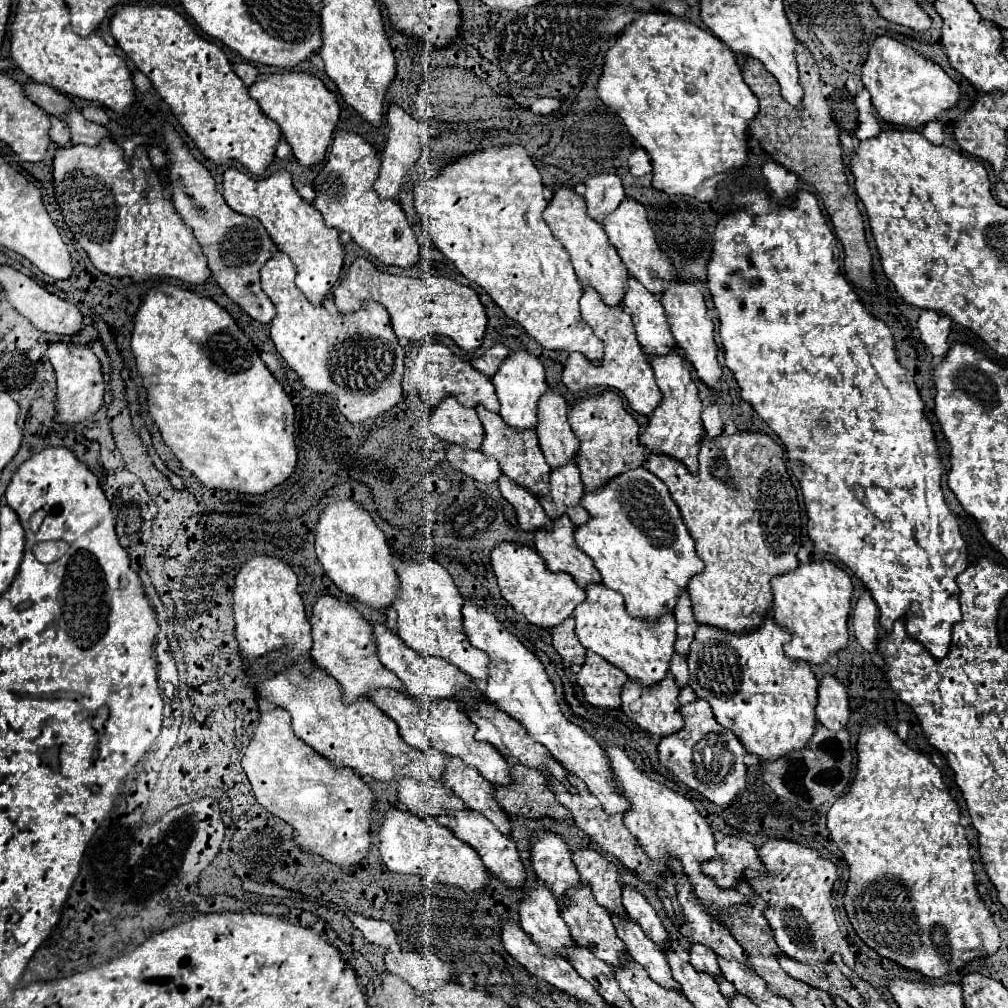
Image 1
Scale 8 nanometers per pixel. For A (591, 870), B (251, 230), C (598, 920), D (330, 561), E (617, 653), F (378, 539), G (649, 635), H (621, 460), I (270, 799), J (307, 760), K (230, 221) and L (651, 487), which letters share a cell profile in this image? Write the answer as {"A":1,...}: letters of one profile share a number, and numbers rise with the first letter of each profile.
{"A":1,"B":2,"C":3,"D":4,"E":5,"F":4,"G":5,"H":6,"I":7,"J":7,"K":2,"L":8}

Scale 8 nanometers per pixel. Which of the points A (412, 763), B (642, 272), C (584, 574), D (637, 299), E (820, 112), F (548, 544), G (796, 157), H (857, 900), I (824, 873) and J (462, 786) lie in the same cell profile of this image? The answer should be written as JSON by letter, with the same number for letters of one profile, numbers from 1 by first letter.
{"A":1,"B":2,"C":3,"D":4,"E":5,"F":3,"G":5,"H":6,"I":7,"J":8}

